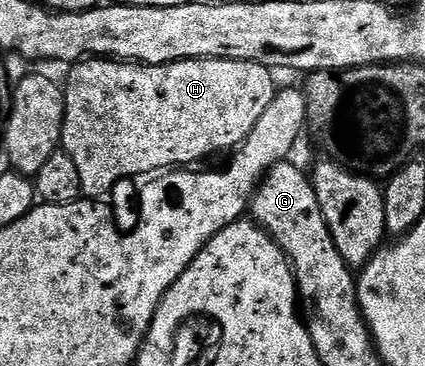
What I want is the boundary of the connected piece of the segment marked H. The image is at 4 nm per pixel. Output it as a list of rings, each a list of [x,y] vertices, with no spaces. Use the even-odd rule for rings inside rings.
[[[190,58],[184,62],[170,62],[168,66],[149,66],[140,69],[139,78],[143,81],[143,91],[140,94],[131,94],[123,98],[123,69],[124,63],[119,60],[83,60],[70,67],[71,75],[67,78],[67,86],[63,90],[63,136],[61,139],[62,153],[67,154],[77,164],[77,176],[81,176],[81,188],[88,199],[99,200],[107,194],[122,178],[135,178],[138,174],[151,176],[156,172],[167,172],[172,168],[187,168],[191,162],[199,162],[218,150],[231,150],[243,145],[247,137],[253,132],[257,120],[261,120],[261,112],[273,104],[273,96],[277,89],[275,78],[268,67],[260,62],[238,62],[228,58]]]

